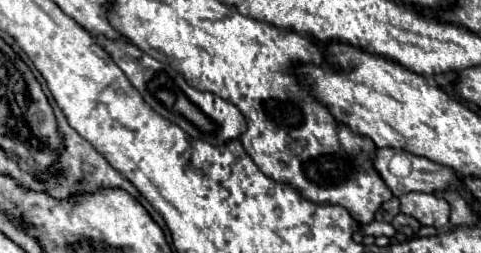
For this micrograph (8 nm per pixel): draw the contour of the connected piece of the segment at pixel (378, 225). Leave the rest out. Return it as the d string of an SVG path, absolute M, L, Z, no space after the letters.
M371 221L367 225L361 225L361 231L365 235L373 235L373 237L379 237L379 235L393 237L395 235L395 229L389 223L381 223L381 221Z

